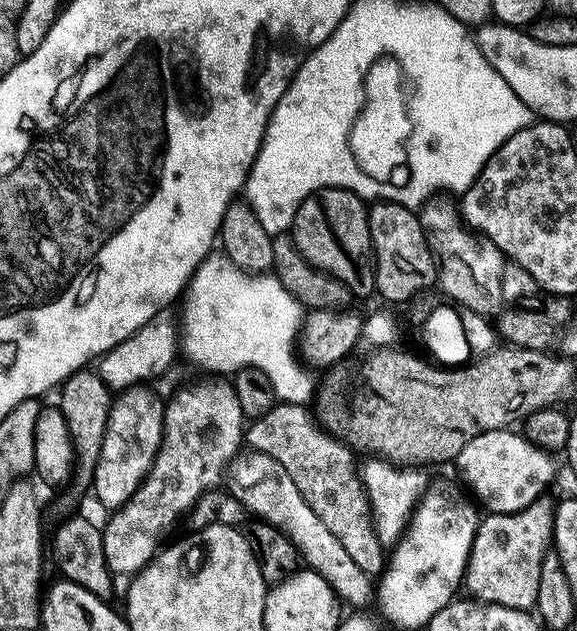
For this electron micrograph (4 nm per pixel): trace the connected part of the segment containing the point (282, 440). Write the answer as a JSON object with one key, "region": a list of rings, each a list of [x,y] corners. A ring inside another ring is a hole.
{"region":[[[277,402],[276,407],[270,409],[270,413],[253,419],[247,424],[246,443],[247,446],[249,443],[249,448],[253,452],[260,452],[273,458],[278,465],[282,465],[286,469],[286,473],[290,475],[290,480],[294,481],[294,485],[298,487],[298,492],[308,502],[310,509],[316,511],[322,521],[325,522],[327,529],[330,529],[330,532],[334,533],[344,543],[346,552],[357,562],[357,565],[363,569],[365,574],[371,577],[381,574],[380,546],[382,546],[382,543],[379,538],[373,537],[371,539],[368,536],[367,529],[364,528],[367,523],[370,523],[370,502],[365,485],[358,474],[358,467],[352,464],[353,454],[341,440],[324,430],[323,426],[310,414],[307,406],[299,403]]]}

